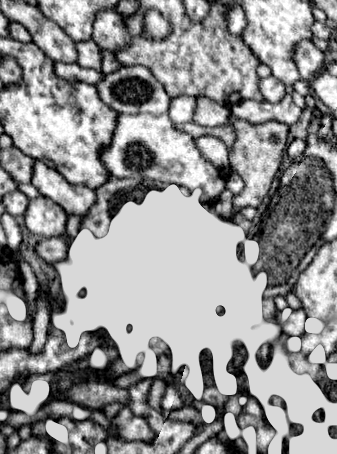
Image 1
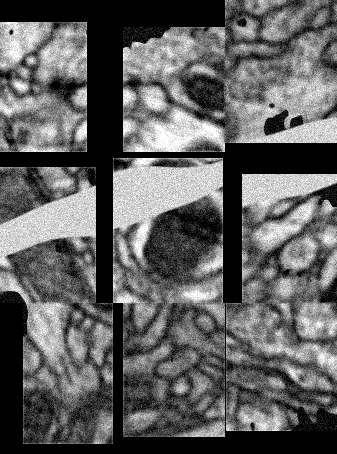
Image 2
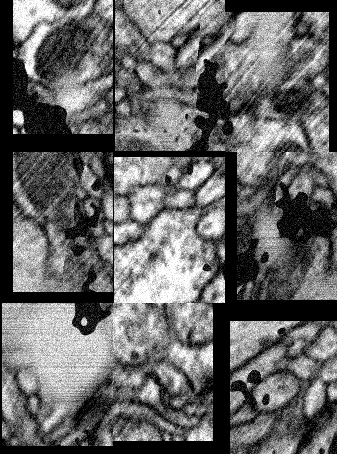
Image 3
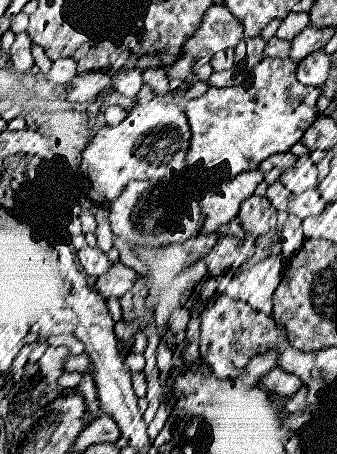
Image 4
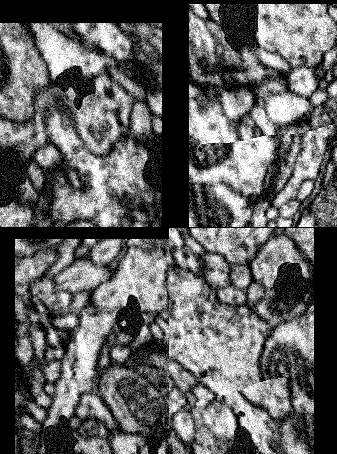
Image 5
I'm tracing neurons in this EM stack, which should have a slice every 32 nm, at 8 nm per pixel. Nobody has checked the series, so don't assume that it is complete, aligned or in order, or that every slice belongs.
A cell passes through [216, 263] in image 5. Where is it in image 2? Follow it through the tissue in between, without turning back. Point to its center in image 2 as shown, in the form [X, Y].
[290, 21]

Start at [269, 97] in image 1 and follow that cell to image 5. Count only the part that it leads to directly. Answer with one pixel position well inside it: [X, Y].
[302, 82]

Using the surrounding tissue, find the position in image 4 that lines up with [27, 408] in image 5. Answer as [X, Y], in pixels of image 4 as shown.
[163, 425]

